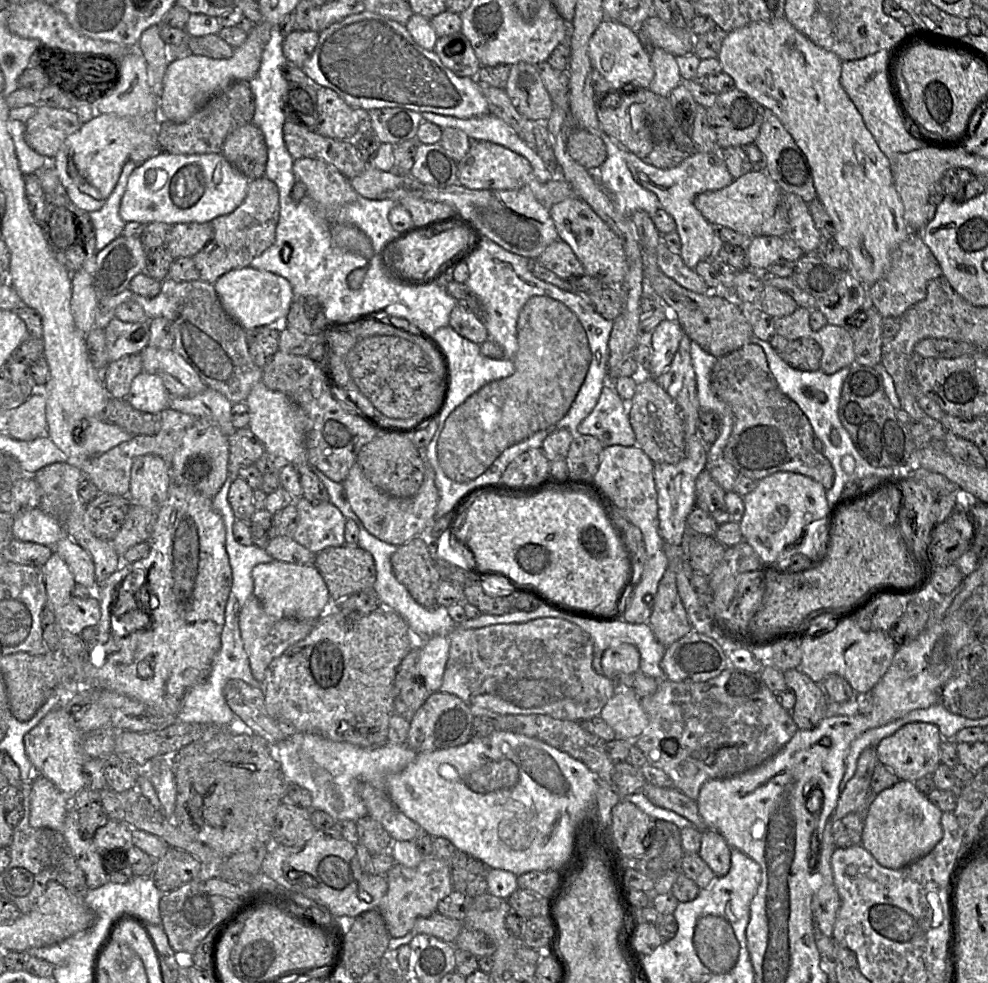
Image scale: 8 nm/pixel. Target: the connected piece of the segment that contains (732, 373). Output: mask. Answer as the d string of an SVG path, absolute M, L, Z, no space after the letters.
M750 342L719 357L711 372L710 384L733 414L734 424L723 457L739 475L759 481L775 472L789 471L814 479L826 490L833 485L833 467L816 449L816 436L808 418L780 390L761 346Z

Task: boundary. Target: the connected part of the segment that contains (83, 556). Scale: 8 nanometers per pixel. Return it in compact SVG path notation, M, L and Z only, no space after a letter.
M68 535L54 546L54 552L68 564L76 583L96 588L95 566L89 553Z

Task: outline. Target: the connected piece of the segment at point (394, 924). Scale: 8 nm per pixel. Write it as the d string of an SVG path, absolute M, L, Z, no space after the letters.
M424 858L416 867L395 863L386 875L388 890L377 910L383 917L392 938L404 937L410 933L418 918L428 917L437 912L439 901L452 891L452 878L448 861L438 858Z

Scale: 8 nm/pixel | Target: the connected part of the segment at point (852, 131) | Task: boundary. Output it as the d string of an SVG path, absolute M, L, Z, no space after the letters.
M785 17L771 22L751 23L724 34L718 60L722 66L722 71L734 80L735 88L746 93L765 107L765 109L771 110L792 136L796 145L806 155L811 168L817 198L831 217L835 227L833 239L849 253L850 270L848 271L854 273L859 281L866 287L880 280L890 268L892 251L909 236L911 231L904 220L904 207L894 185L890 162L887 156L880 150L874 137L865 126L860 113L841 85L840 77L843 61L835 53L814 44L809 38L789 23Z

